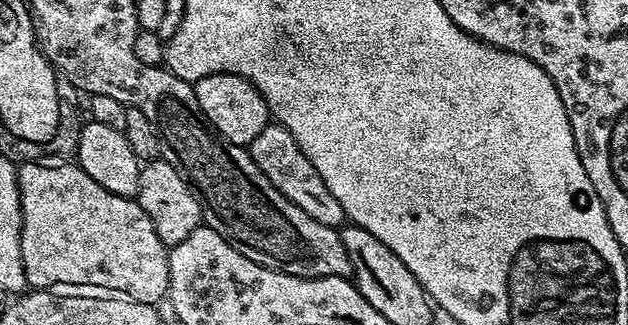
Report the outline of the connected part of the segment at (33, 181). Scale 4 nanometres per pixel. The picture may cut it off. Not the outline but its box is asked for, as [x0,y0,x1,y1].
[17,162,169,306]

